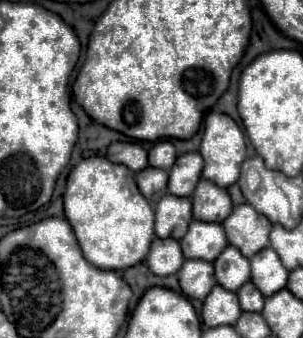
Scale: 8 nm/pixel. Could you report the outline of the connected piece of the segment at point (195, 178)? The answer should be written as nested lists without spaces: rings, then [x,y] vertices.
[[[184,153],[176,159],[174,167],[170,169],[170,181],[168,191],[172,195],[190,197],[196,189],[196,183],[200,181],[202,173],[202,159],[200,153]]]

